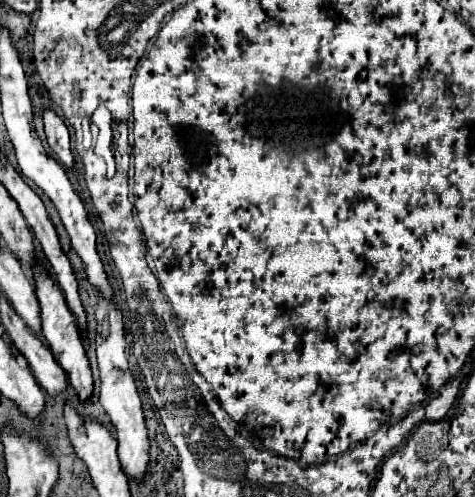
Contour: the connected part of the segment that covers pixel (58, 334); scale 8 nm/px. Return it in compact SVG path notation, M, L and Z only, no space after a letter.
M37 263L33 267L35 273L35 291L37 291L37 299L41 305L41 319L43 319L43 337L49 341L49 347L53 351L55 361L63 367L63 371L67 373L69 383L73 385L73 389L79 395L79 403L87 403L91 393L93 393L93 379L91 379L91 369L89 369L89 361L85 355L85 347L83 347L83 339L81 333L77 329L75 317L69 311L63 293L59 291L57 283L53 281L53 277L49 275L49 271L45 269L43 263Z

